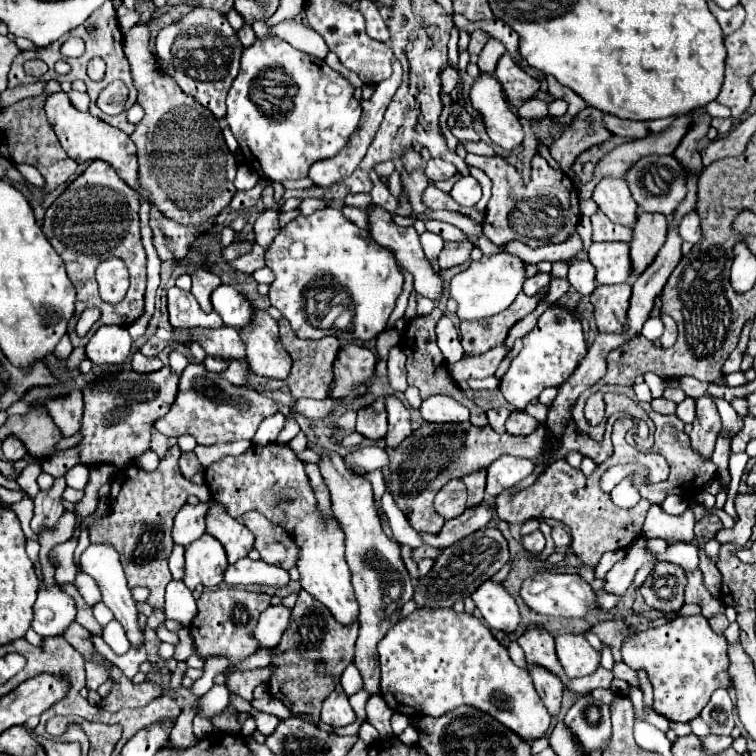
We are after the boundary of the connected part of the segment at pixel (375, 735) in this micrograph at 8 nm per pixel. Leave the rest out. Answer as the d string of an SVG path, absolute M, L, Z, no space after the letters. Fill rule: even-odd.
M364 722L361 725L358 735L368 745L374 744L376 740L380 739L378 731L369 722Z

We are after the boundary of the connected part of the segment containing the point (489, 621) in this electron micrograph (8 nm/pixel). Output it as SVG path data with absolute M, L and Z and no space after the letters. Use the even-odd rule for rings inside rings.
M484 582L480 590L472 594L476 608L480 610L488 628L502 630L506 634L514 632L520 624L520 612L514 598L498 582Z

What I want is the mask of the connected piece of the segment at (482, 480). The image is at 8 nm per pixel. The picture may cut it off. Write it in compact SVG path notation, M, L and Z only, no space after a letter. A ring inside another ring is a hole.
M486 468L472 472L462 478L462 482L468 488L468 506L480 504L484 500L484 488L486 488Z

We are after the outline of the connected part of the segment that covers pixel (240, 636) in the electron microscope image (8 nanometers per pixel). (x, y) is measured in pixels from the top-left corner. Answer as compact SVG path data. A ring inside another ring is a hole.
M206 590L198 598L198 614L190 624L190 634L194 638L196 650L204 656L226 656L230 662L240 662L258 650L256 642L252 642L252 626L256 626L256 618L270 606L268 594L256 594L248 590Z

